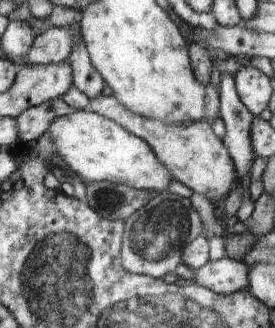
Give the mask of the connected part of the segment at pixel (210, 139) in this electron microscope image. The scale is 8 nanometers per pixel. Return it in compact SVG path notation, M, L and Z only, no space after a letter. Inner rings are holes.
M100 95L92 99L88 110L112 119L133 135L144 139L170 171L173 180L180 181L195 193L207 197L212 204L227 199L232 191L231 187L238 177L235 160L229 156L223 141L215 135L207 121L193 122L187 126L167 125L130 112L113 96Z

